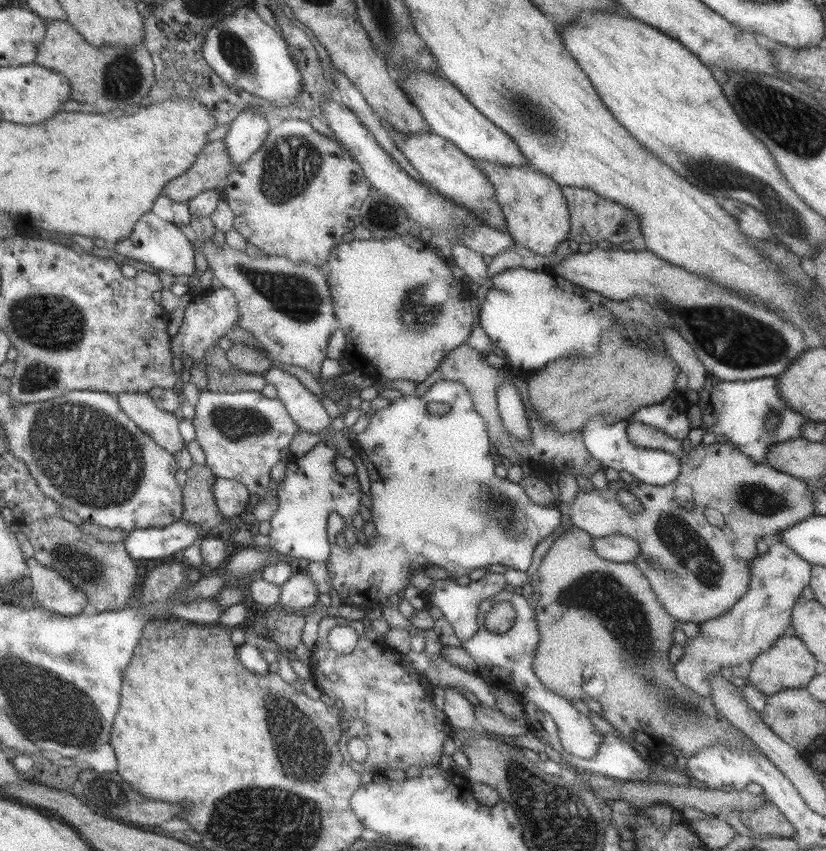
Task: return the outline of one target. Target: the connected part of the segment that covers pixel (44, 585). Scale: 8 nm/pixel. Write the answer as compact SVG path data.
M32 556L25 559L31 580L32 604L61 616L85 612L89 608L85 592L71 584L51 567L39 564Z

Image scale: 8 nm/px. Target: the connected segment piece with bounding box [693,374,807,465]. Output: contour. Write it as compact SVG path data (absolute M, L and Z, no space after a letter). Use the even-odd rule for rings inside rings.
M707 374L703 387L693 397L701 411L701 426L705 433L727 437L729 442L756 464L766 464L768 447L777 442L797 439L800 429L807 421L799 412L794 412L785 400L780 398L775 377L761 377L749 380L719 380ZM773 412L780 417L775 431L766 430L766 416Z

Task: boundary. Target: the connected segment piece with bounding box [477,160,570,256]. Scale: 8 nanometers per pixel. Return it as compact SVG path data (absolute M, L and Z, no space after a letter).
M479 161L479 170L488 178L506 220L506 231L515 243L541 256L550 256L569 233L569 213L560 186L546 174L527 164L500 165Z

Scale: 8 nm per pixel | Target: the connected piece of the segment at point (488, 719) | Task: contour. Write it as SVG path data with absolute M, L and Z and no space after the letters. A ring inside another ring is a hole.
M481 702L473 706L473 715L475 715L475 727L487 733L493 732L493 734L501 734L507 738L530 731L530 725L522 718L506 717L501 711L489 708Z

